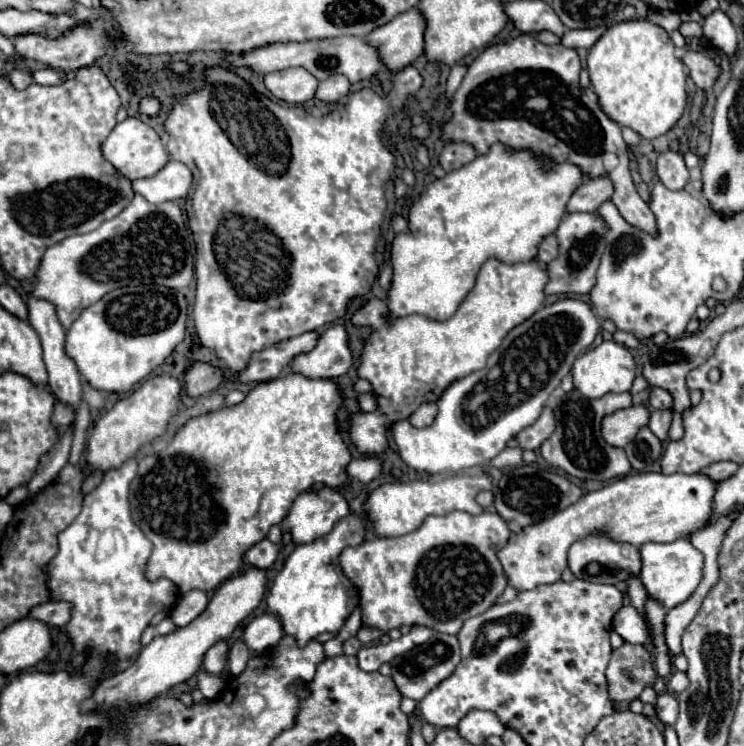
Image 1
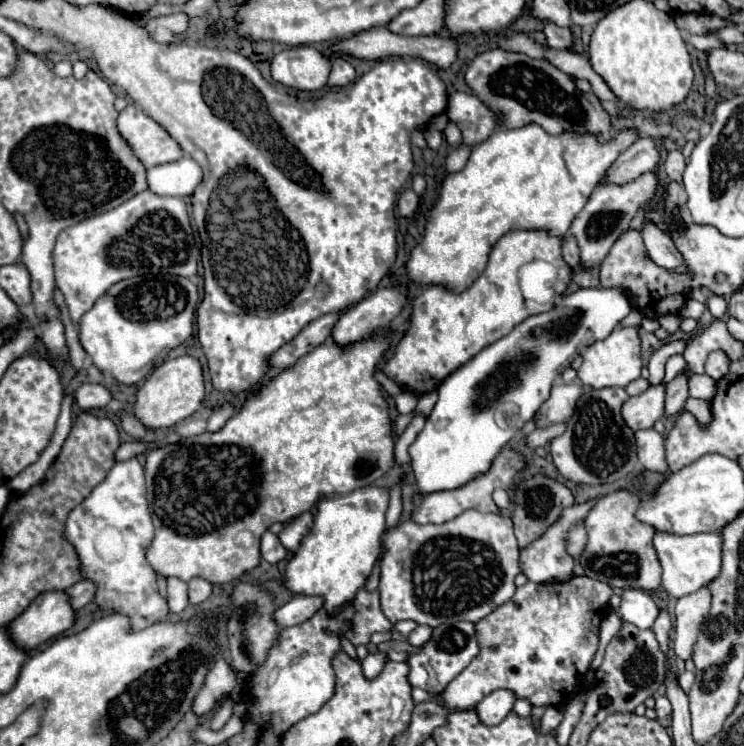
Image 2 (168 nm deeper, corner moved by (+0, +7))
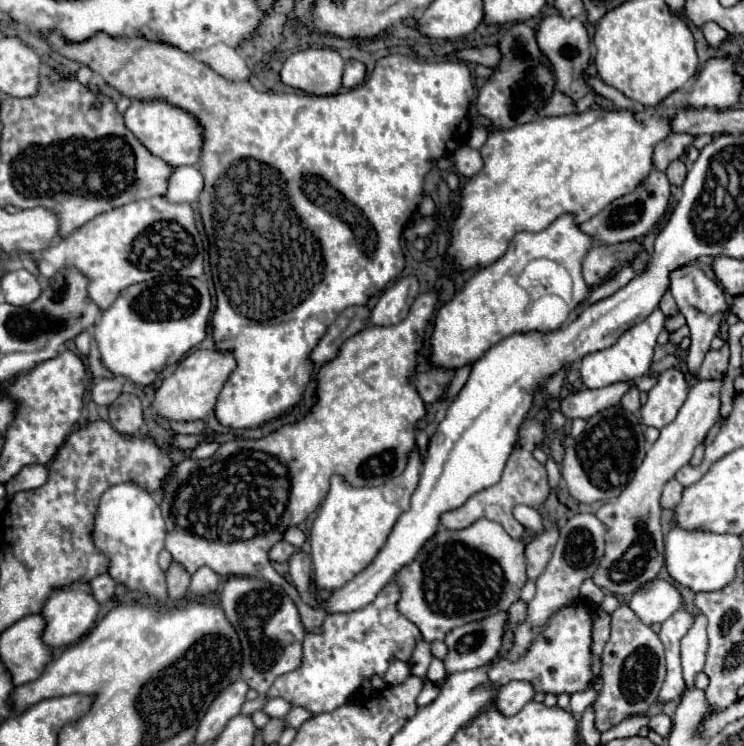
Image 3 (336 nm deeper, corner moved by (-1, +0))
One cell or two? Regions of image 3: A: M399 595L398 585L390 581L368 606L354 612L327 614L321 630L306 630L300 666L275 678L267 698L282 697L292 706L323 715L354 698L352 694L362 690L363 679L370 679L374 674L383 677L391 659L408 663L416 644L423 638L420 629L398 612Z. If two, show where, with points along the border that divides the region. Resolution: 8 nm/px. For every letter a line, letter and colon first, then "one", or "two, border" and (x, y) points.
A: one

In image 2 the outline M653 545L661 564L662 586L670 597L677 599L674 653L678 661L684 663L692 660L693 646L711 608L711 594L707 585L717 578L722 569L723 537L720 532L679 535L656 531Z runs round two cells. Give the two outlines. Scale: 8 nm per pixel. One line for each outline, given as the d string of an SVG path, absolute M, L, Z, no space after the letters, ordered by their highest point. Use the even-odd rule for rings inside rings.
M656 531L653 545L661 564L662 586L670 597L677 600L709 585L722 569L723 537L720 532L679 535Z
M707 586L695 593L679 598L675 606L675 644L674 653L681 663L692 660L693 646L697 641L701 626L711 608L711 594Z

